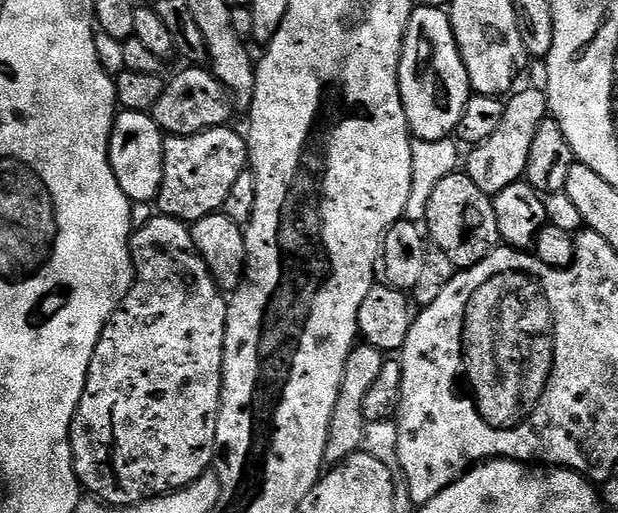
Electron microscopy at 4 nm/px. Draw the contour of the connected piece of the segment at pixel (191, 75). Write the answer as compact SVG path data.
M185 67L182 73L168 78L163 95L159 95L159 103L151 110L151 116L160 127L162 134L171 137L190 137L220 125L230 124L229 116L235 110L230 102L229 93L205 67Z

